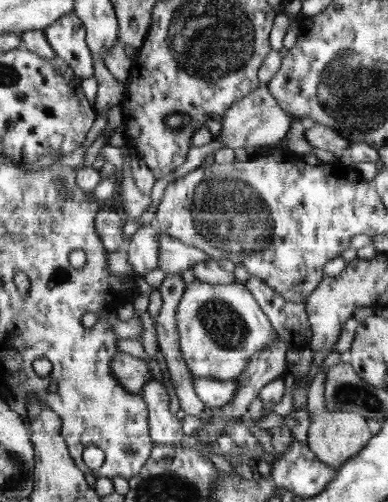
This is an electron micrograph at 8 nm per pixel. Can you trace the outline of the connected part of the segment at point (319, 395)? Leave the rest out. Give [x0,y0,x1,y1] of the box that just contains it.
[306,372,372,468]

